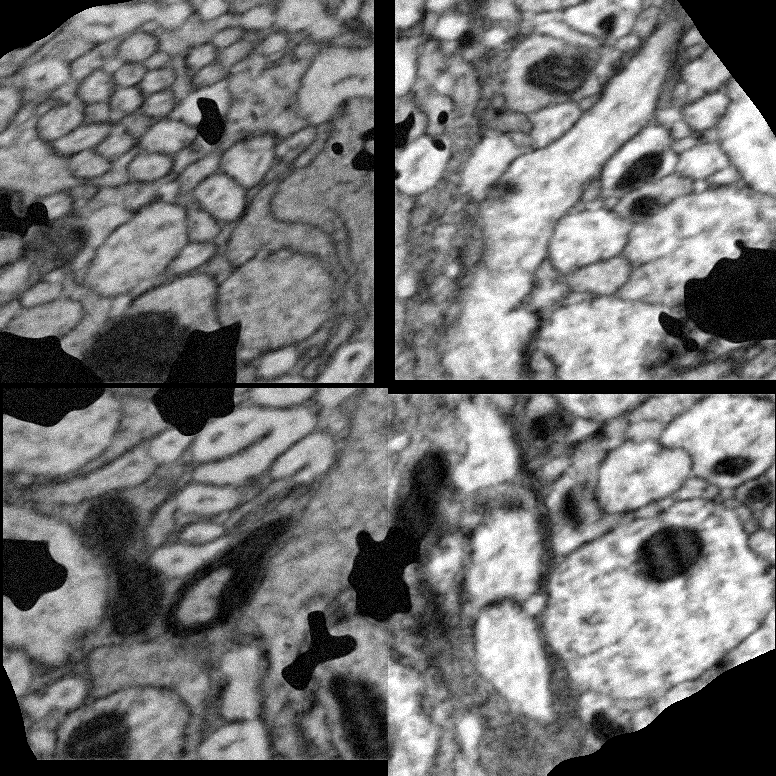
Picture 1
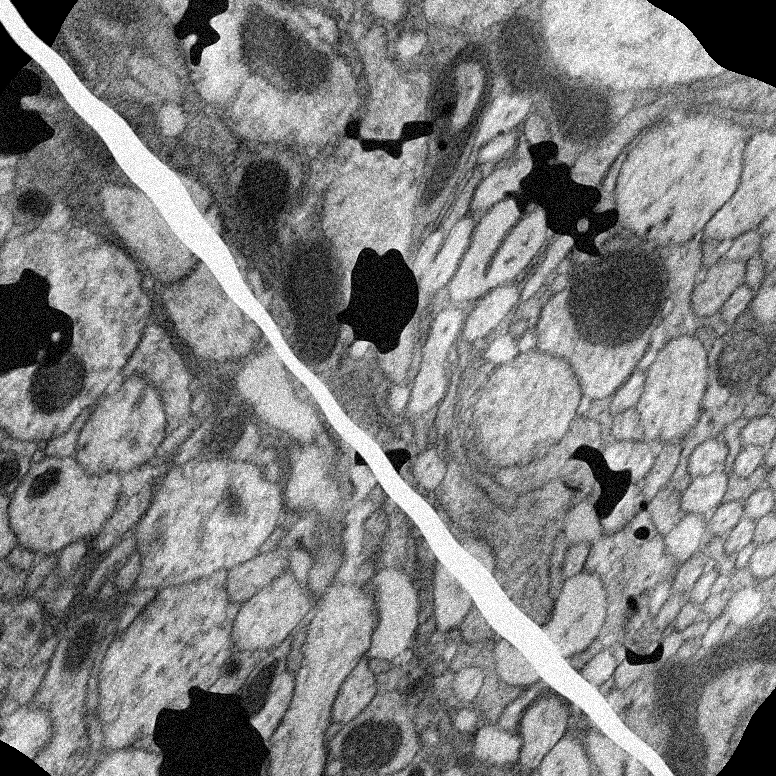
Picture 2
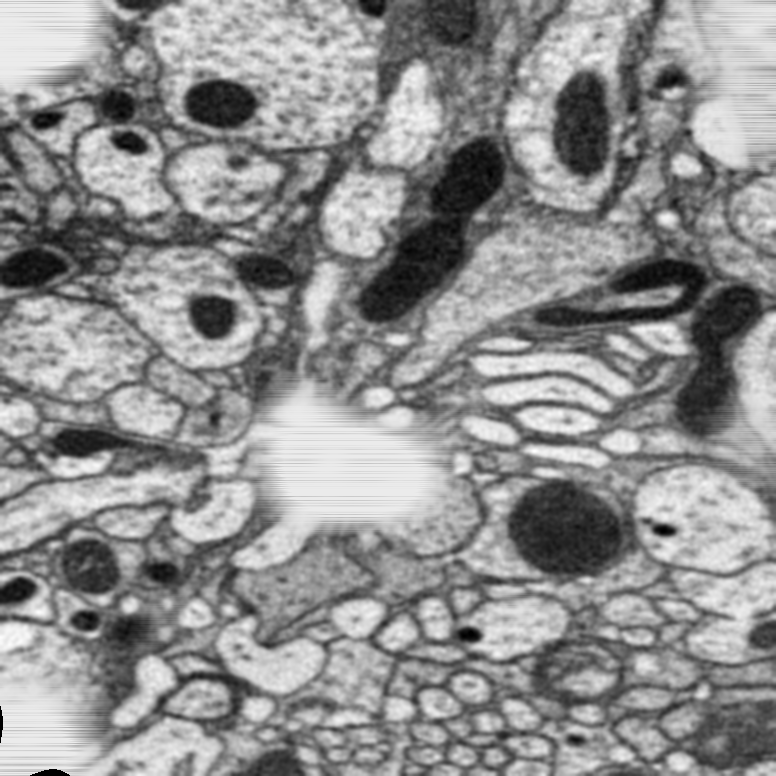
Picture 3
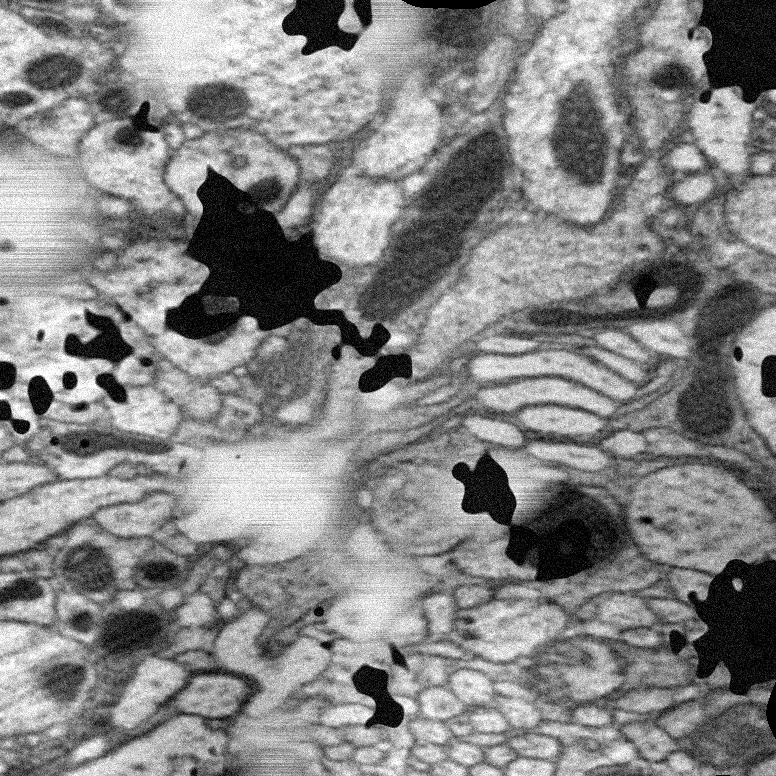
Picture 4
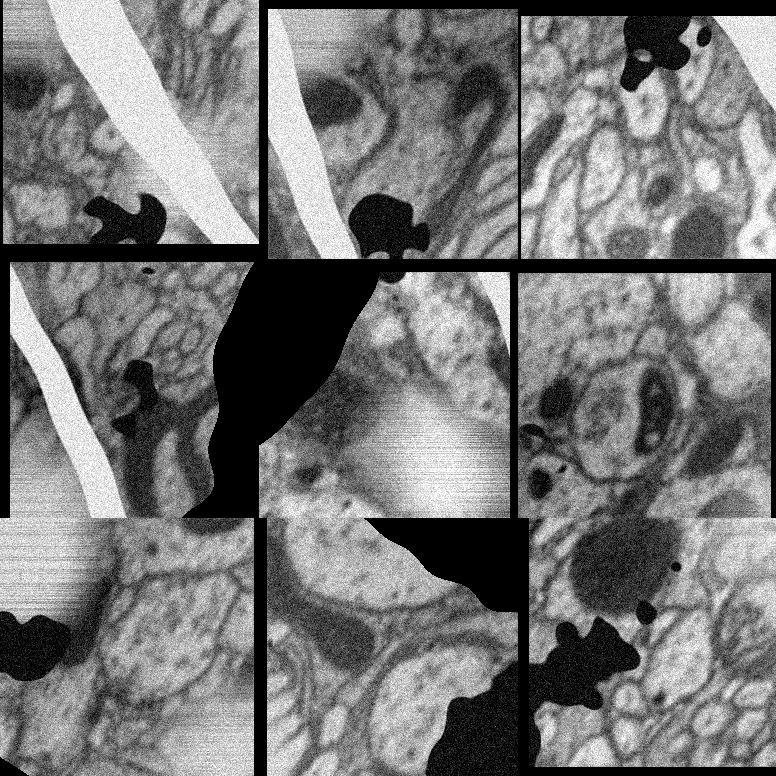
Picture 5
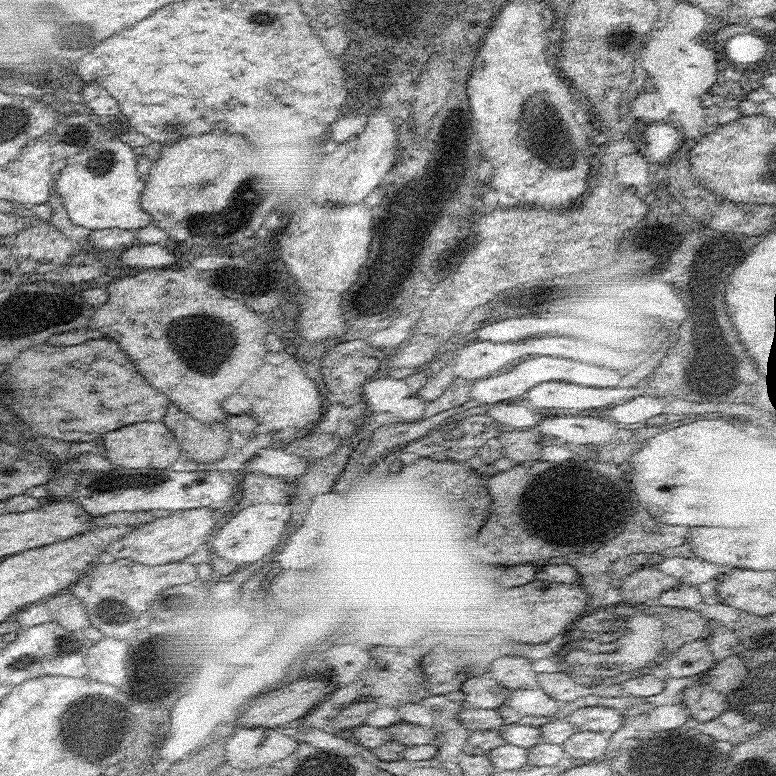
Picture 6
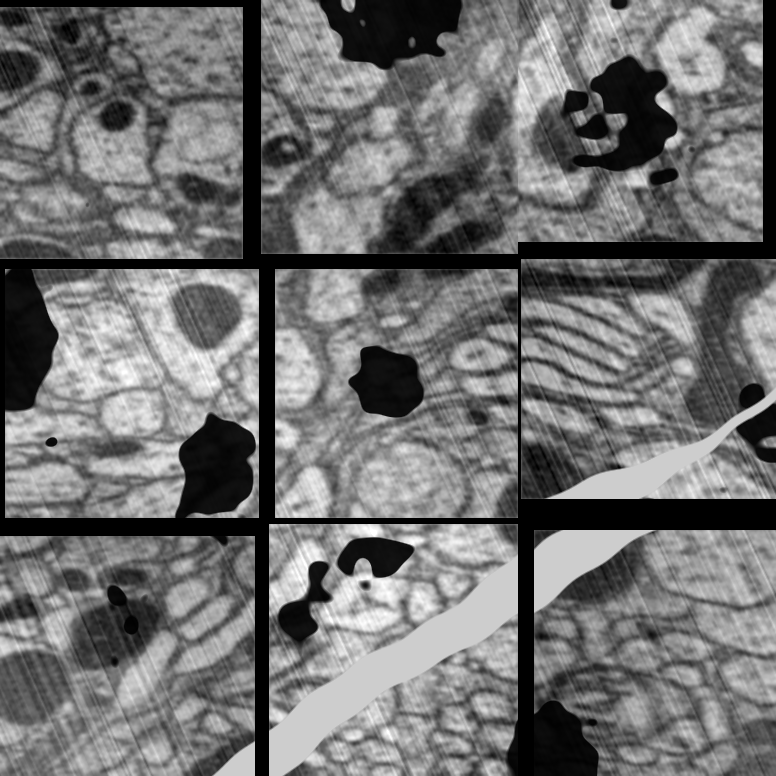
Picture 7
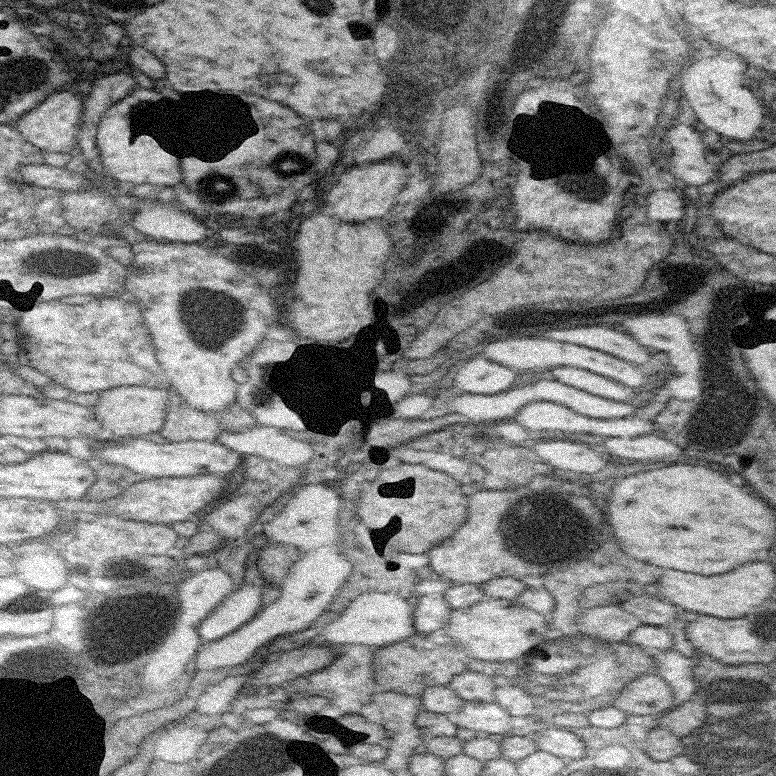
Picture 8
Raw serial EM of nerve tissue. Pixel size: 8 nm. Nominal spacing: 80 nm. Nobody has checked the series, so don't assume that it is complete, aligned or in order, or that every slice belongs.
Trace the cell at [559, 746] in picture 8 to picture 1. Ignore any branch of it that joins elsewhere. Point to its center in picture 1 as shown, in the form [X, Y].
[83, 136]

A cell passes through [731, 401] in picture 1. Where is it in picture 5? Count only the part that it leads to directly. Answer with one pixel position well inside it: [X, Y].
[557, 496]

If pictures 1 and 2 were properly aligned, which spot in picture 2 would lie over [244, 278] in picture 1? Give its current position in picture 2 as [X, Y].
[566, 408]

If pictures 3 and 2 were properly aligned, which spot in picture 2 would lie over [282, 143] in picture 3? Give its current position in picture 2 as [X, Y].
[118, 354]

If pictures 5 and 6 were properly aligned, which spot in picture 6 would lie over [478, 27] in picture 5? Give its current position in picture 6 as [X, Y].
[704, 201]

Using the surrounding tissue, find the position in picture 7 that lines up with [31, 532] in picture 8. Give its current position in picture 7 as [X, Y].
[23, 545]

